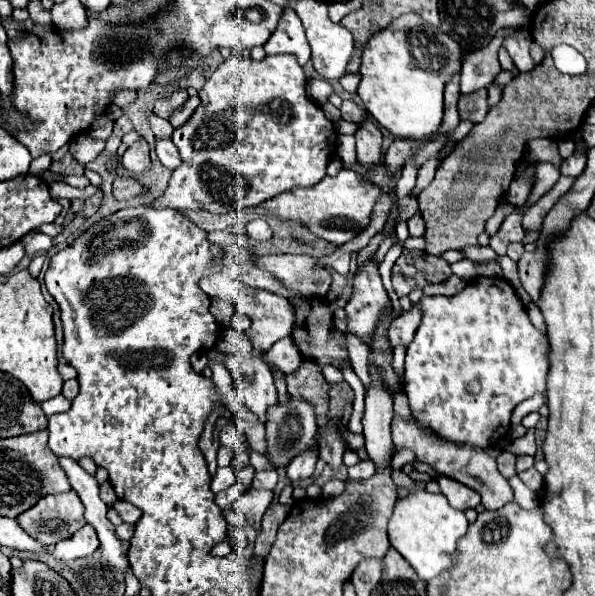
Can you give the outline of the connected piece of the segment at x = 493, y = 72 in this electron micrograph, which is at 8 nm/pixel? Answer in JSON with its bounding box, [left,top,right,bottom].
[460,29,504,93]

